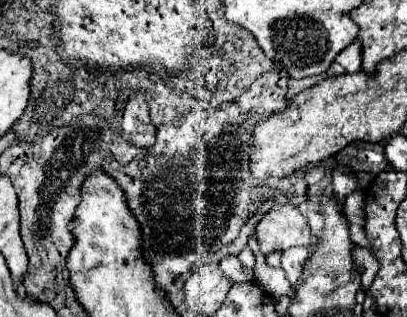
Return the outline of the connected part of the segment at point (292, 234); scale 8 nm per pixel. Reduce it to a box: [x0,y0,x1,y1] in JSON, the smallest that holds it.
[255,205,311,255]

